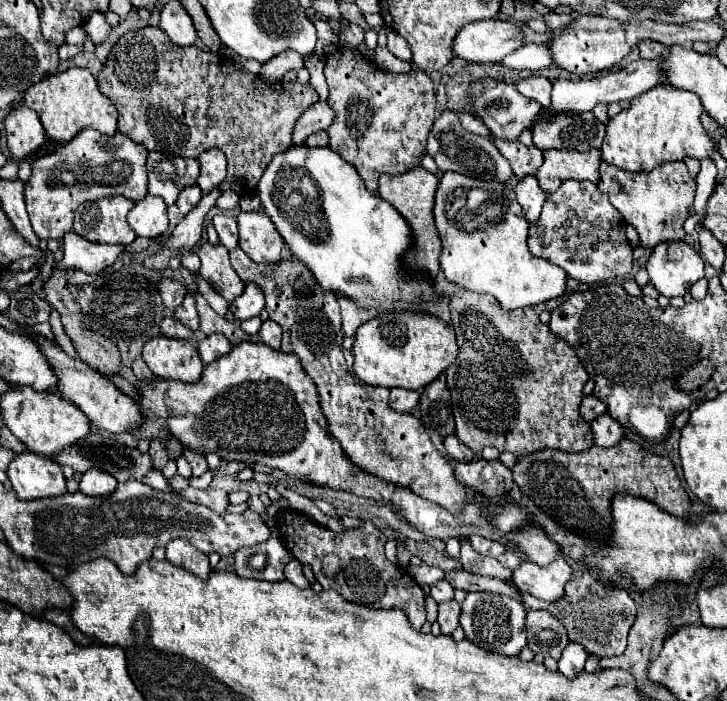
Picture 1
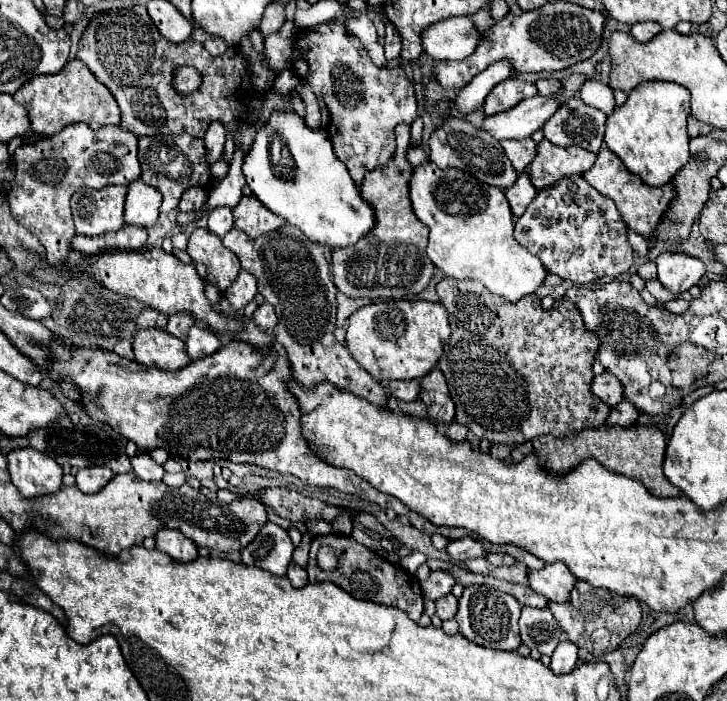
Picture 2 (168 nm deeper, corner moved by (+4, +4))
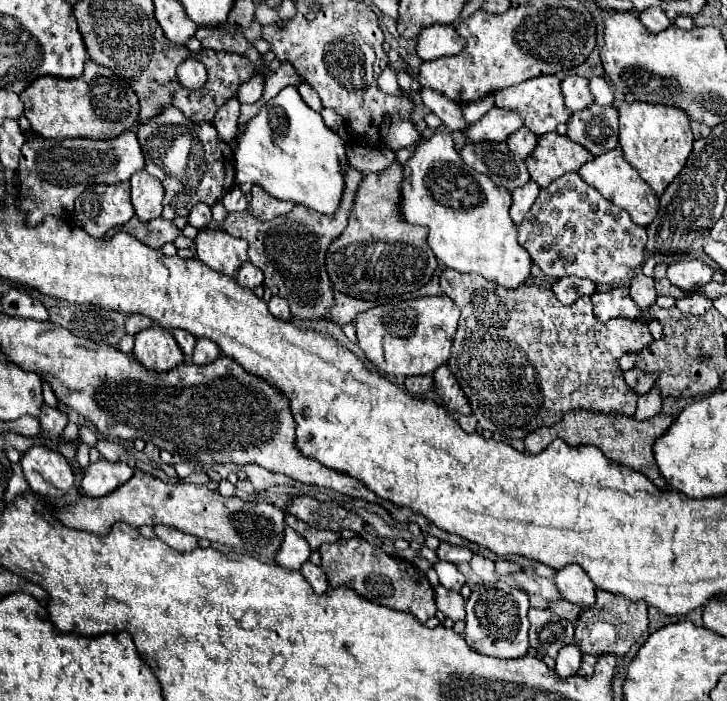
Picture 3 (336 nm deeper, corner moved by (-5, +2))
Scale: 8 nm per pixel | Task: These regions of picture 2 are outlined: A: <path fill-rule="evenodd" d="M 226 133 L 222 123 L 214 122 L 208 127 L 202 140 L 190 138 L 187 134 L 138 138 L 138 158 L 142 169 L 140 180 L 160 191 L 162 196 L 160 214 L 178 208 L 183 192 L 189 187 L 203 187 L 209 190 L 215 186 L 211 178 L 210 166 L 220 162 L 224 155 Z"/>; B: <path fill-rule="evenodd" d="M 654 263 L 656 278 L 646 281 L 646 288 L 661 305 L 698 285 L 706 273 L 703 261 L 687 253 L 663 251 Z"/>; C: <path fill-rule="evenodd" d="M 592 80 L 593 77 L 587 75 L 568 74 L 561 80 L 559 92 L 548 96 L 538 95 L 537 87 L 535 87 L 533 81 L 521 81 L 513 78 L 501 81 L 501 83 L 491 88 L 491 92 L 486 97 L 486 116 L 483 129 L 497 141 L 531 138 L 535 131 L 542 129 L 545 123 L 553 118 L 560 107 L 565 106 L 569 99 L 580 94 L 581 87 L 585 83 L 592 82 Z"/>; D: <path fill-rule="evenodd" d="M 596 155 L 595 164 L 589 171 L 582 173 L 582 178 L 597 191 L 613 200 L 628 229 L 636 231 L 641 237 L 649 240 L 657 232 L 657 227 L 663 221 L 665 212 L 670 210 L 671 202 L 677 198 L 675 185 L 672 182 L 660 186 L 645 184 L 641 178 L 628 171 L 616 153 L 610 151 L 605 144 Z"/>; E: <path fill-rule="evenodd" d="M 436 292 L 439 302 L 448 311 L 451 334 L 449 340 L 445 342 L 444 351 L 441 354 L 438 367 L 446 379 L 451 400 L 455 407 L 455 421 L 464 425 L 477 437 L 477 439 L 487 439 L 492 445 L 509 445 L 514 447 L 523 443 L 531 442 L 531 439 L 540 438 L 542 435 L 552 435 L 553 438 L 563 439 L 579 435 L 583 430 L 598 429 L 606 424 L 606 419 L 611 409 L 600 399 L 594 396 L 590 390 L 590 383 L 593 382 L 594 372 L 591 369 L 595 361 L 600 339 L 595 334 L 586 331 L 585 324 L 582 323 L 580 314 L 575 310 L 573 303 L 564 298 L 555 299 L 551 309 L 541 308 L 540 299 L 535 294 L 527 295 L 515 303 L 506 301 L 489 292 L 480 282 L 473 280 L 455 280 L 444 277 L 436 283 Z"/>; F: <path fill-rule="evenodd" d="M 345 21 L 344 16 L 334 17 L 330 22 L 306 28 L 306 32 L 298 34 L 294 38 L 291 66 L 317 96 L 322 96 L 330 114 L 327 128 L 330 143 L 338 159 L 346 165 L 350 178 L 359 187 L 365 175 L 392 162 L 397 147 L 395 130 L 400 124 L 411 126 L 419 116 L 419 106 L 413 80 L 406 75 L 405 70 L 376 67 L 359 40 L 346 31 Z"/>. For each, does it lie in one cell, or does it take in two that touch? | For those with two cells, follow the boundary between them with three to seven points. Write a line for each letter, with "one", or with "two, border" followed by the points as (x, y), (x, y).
A: two, border (202, 139), (205, 159), (210, 165)
B: two, border (656, 278), (669, 293), (674, 293), (677, 296)
C: two, border (537, 95), (534, 94), (524, 98), (511, 108), (500, 113), (486, 116)
D: one
E: one
F: one

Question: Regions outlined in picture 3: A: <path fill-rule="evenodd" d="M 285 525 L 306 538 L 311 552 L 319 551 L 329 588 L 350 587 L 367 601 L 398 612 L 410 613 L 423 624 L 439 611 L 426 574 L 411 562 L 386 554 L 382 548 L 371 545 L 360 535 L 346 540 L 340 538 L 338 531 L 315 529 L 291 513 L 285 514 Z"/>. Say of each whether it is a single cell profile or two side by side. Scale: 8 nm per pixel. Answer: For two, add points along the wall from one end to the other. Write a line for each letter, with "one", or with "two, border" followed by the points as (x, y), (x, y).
A: two, border (340, 538), (334, 542), (324, 542), (317, 550)

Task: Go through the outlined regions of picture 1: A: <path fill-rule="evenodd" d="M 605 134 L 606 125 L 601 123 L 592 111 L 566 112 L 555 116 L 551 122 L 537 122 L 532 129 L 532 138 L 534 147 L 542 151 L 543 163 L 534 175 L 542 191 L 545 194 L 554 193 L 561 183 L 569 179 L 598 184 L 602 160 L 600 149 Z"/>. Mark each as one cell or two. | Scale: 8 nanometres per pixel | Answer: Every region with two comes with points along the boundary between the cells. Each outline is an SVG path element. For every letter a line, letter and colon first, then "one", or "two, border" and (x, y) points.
A: two, border (599, 150), (597, 148), (589, 148), (583, 151), (548, 148), (542, 152)

